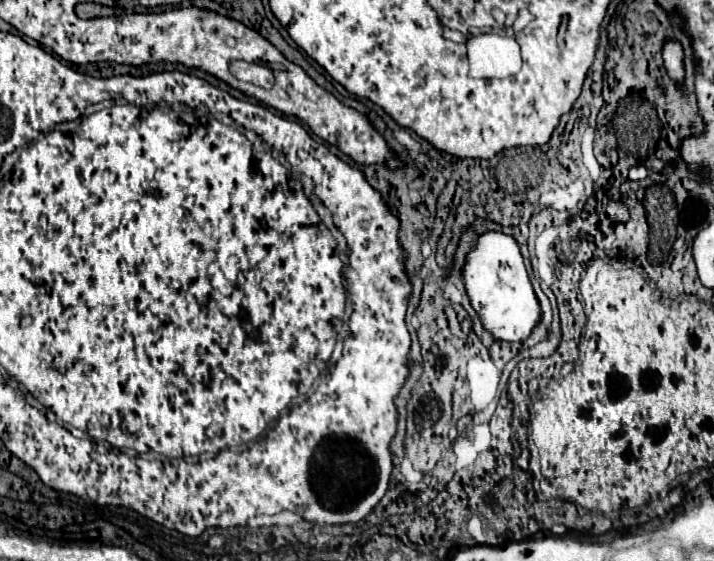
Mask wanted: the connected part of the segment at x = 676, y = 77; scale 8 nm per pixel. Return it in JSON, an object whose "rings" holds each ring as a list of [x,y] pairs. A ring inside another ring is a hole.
{"rings":[[[667,40],[663,44],[663,62],[665,62],[665,68],[671,76],[671,80],[677,84],[677,86],[683,86],[683,80],[685,80],[685,66],[683,66],[683,46],[679,40]]]}

